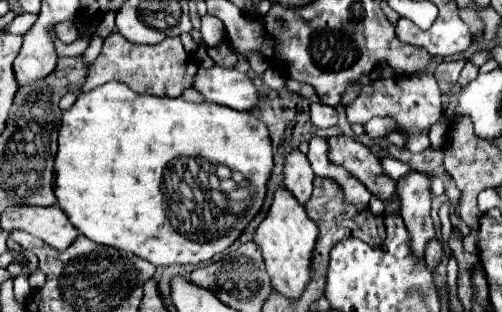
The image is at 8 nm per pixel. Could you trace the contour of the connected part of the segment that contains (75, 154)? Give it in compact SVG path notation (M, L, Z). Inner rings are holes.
M107 82L99 88L93 88L91 92L83 92L77 96L75 104L63 112L61 120L61 130L59 130L59 150L55 156L55 166L53 166L53 192L57 196L59 208L67 214L71 224L85 234L89 240L103 244L103 246L113 246L117 250L133 252L135 256L155 264L155 266L169 266L169 264L201 264L211 260L215 254L223 252L227 246L231 246L245 226L251 222L251 218L259 212L263 198L265 198L265 184L273 168L273 150L271 150L271 138L267 132L267 126L257 120L249 112L239 112L221 104L211 104L211 102L185 102L183 98L157 98L157 96L139 96L137 92L131 92L127 86L119 82ZM227 168L229 174L223 178L223 170ZM233 182L233 190L227 190L227 186ZM239 184L251 184L249 188L255 190L239 190Z

